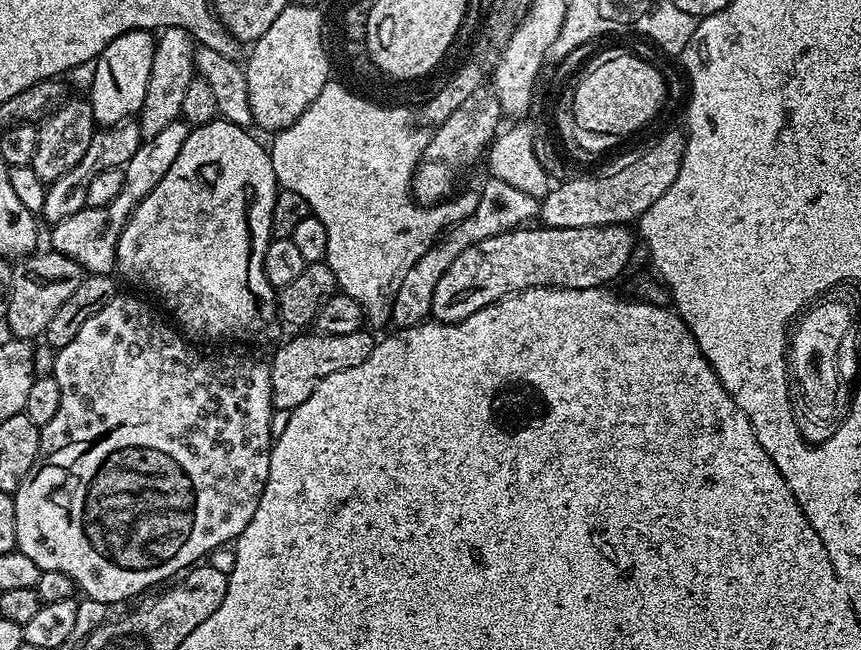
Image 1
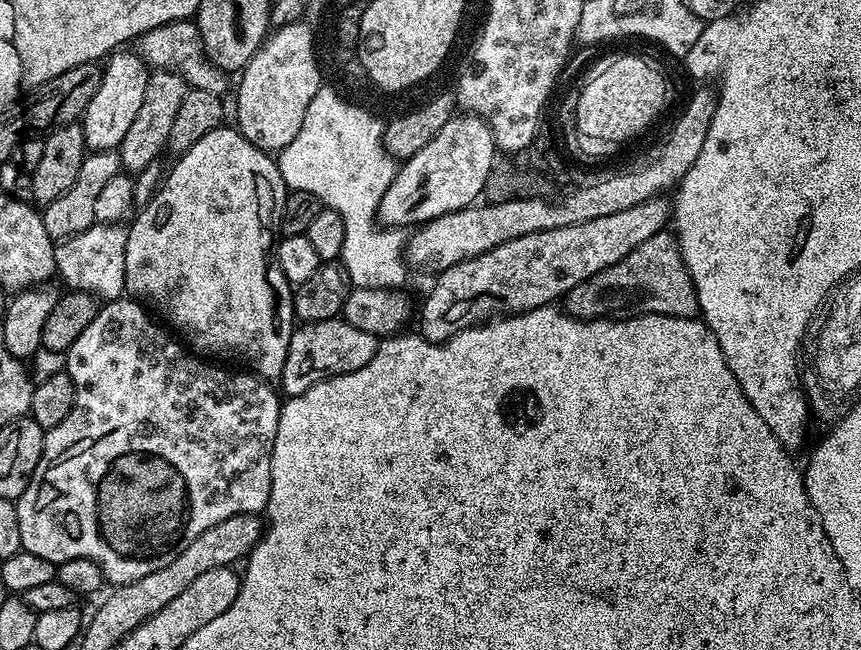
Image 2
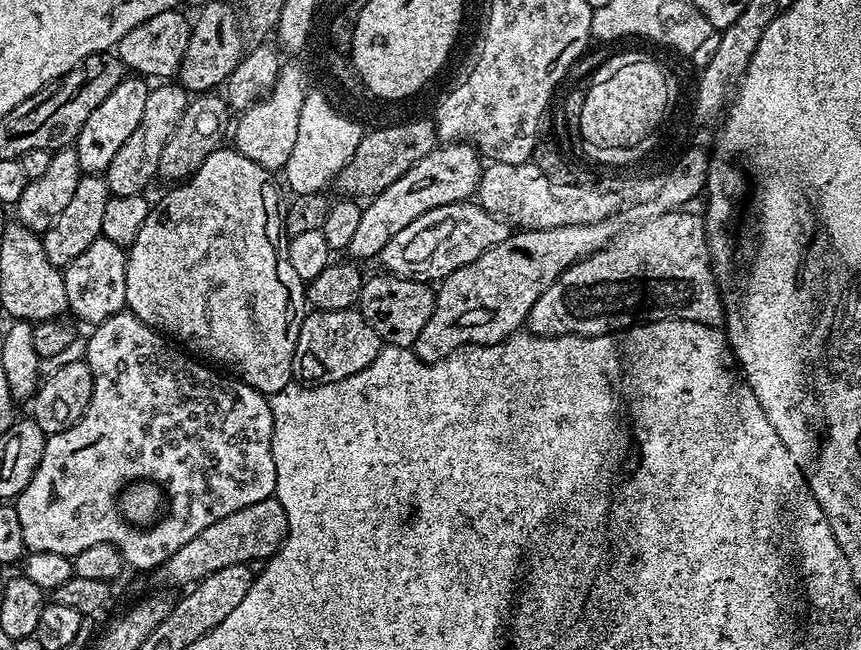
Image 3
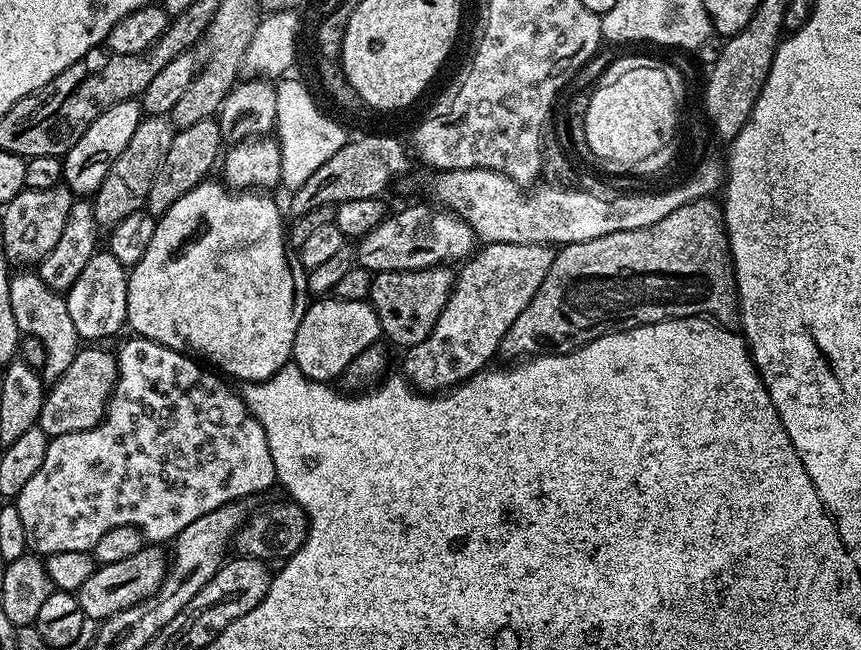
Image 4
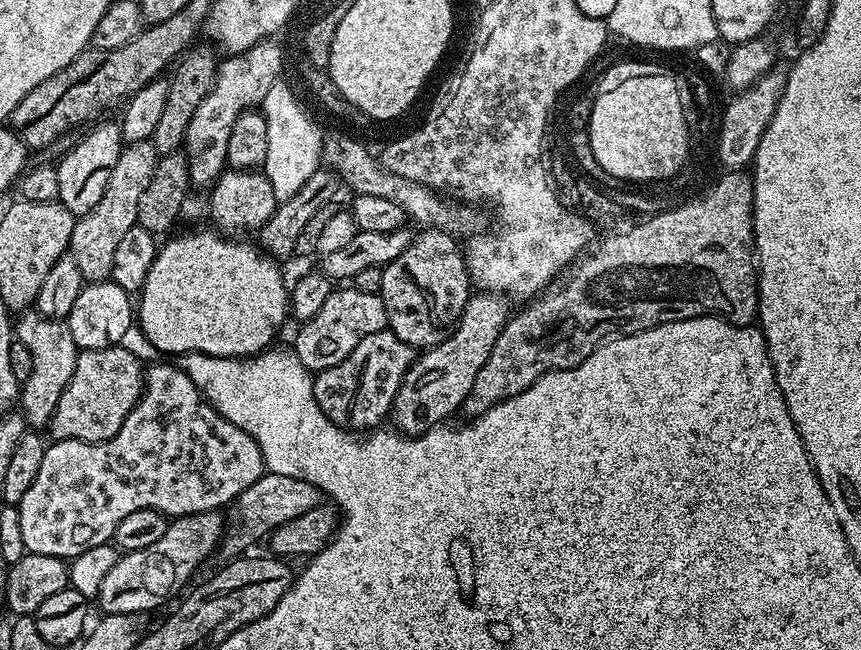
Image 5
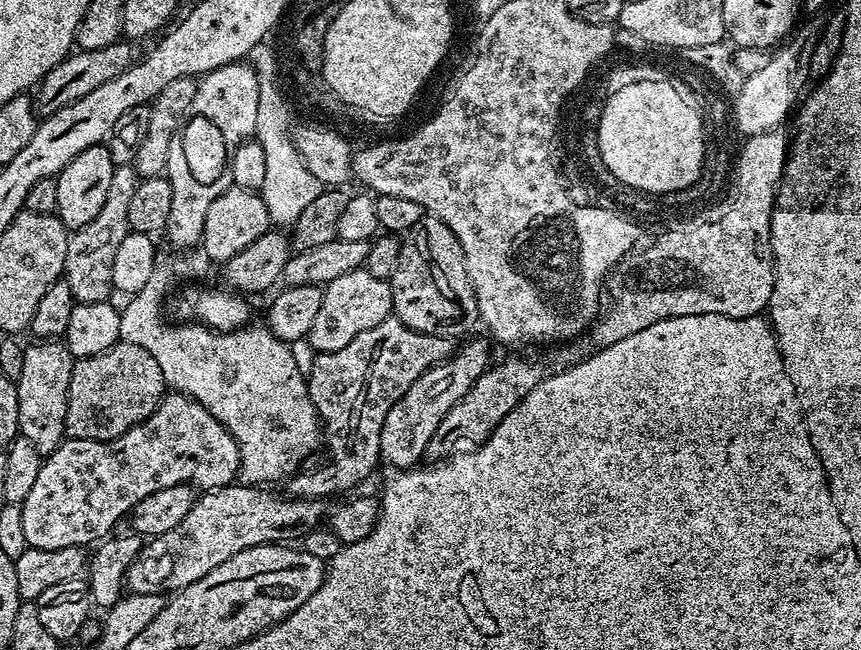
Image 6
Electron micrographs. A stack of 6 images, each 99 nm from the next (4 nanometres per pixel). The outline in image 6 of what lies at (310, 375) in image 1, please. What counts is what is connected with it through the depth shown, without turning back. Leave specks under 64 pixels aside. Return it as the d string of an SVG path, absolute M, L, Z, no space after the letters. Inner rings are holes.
M387 280L380 284L334 284L330 281L323 289L322 307L306 337L306 344L313 348L313 353L342 350L344 346L354 342L354 338L358 338L362 330L370 330L387 316L393 315L392 289Z

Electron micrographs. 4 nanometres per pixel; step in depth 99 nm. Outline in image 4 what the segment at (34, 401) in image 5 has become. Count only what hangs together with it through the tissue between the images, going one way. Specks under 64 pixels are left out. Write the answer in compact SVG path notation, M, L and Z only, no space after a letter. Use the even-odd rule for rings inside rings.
M20 270L10 282L10 307L14 309L14 322L25 336L39 338L46 346L46 366L42 370L45 381L53 382L66 374L70 362L74 362L76 353L82 347L78 330L74 330L74 321L68 313L68 301L59 292L46 286L42 278L32 270Z

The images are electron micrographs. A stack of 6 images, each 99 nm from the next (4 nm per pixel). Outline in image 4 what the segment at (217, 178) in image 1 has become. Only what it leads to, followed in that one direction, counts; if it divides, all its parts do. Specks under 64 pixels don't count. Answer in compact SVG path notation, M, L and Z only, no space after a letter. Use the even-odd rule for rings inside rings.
M209 178L203 184L194 186L194 190L182 194L182 198L178 198L178 202L170 206L170 210L166 210L158 217L153 238L146 246L142 260L132 266L128 272L126 324L129 329L133 328L131 331L137 336L145 336L147 340L158 342L176 352L183 352L186 356L199 358L201 361L209 360L213 364L209 364L213 369L219 370L233 381L240 380L239 382L244 384L257 384L278 374L278 370L282 370L282 366L291 361L294 334L298 334L298 322L302 322L304 317L305 293L302 291L301 281L300 284L296 281L296 272L292 269L291 262L288 261L290 249L286 243L286 224L280 221L280 208L268 197L271 195L261 194L256 190L233 190L223 183L215 184L214 180Z

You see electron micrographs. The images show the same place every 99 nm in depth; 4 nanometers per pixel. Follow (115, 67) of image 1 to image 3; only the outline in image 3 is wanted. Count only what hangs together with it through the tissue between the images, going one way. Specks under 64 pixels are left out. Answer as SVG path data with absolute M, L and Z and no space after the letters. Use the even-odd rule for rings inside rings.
M136 74L125 75L124 80L118 82L118 86L114 86L114 90L110 90L106 99L92 111L90 118L86 118L74 145L81 173L107 173L110 162L114 162L114 154L118 154L118 150L126 143L126 138L130 138L130 134L134 134L134 129L138 127L149 91L147 79Z

